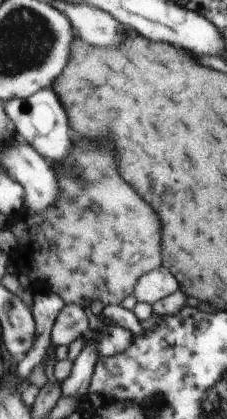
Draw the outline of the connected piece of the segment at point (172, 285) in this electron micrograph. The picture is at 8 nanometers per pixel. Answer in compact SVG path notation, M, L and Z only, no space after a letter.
M158 268L144 276L137 284L134 297L139 302L154 305L180 289L176 278L165 268Z

